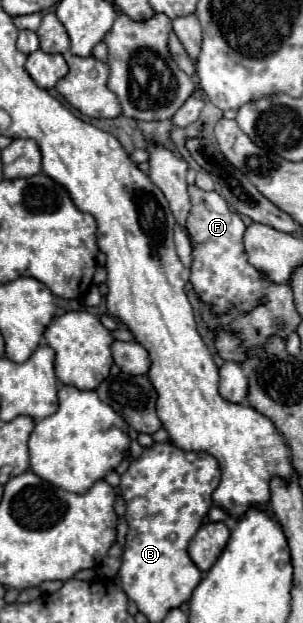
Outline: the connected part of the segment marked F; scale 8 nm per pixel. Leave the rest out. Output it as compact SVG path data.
M189 186L189 196L193 204L187 220L187 230L193 240L193 264L189 280L193 288L199 292L199 298L205 304L211 304L217 312L223 312L229 306L235 306L243 312L255 308L263 296L263 280L247 262L247 254L243 250L245 224L241 216L235 214L235 210L231 210L215 192L203 192L197 186Z

